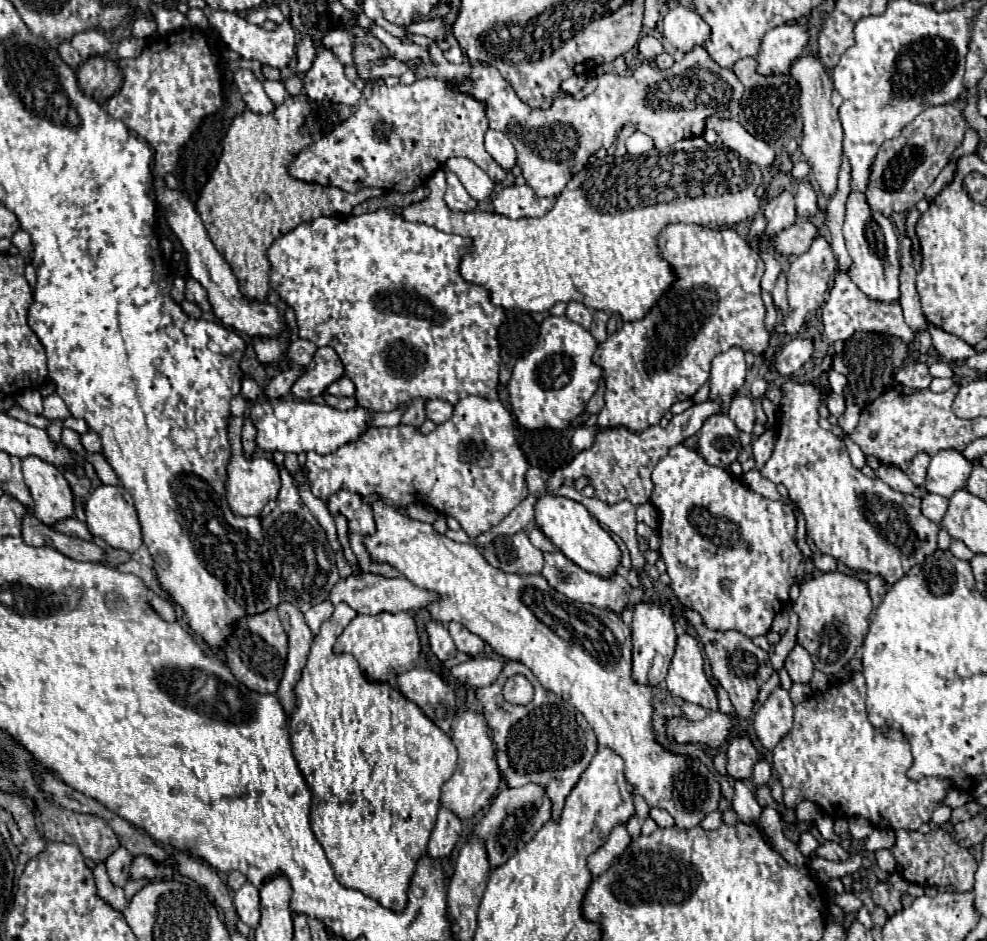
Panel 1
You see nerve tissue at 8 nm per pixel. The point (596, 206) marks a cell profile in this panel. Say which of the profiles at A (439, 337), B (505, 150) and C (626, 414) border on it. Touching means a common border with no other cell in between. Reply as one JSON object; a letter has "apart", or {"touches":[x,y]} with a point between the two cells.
{"A":{"touches":[461,256]},"B":"apart","C":{"touches":[667,261]}}

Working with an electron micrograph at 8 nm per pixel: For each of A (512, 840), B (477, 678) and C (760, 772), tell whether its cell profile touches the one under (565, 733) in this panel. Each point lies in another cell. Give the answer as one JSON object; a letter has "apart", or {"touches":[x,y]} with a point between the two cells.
{"A":{"touches":[543,791]},"B":{"touches":[493,680]},"C":"apart"}

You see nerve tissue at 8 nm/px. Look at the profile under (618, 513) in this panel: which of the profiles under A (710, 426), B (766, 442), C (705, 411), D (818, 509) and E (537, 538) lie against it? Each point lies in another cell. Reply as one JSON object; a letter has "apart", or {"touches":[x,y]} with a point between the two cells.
{"A":"apart","B":"apart","C":{"touches":[615,503]},"D":"apart","E":"apart"}

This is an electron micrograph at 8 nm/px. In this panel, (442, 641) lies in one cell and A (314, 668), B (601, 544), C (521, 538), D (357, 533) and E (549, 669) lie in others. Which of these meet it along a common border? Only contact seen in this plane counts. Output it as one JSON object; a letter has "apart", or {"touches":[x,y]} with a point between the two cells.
{"A":"apart","B":"apart","C":"apart","D":"apart","E":{"touches":[440,622]}}

